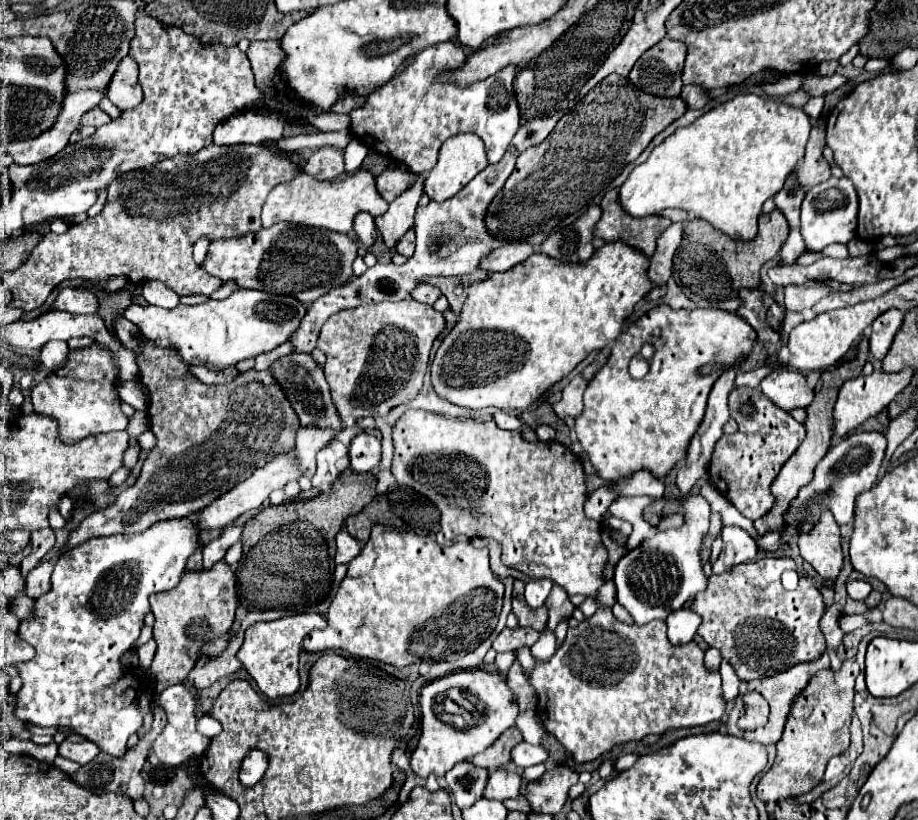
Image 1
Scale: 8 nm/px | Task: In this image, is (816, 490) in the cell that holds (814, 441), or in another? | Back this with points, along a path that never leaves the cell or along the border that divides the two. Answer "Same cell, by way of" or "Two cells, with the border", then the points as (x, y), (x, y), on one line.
Two cells, with the border (780, 532), (783, 528), (783, 515), (788, 511), (789, 503), (797, 496), (801, 487), (808, 485), (813, 480), (817, 463), (829, 452), (834, 442)

